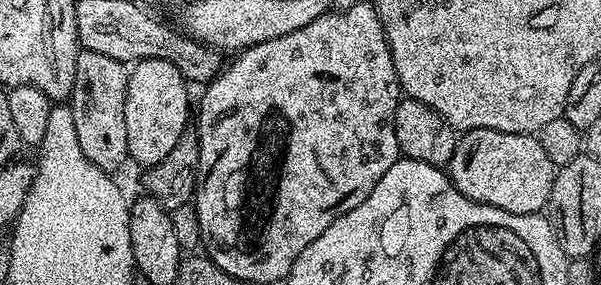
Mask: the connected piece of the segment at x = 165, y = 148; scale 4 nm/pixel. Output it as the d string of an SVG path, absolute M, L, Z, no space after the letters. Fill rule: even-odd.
M146 58L131 65L126 90L126 146L133 161L151 166L162 162L162 158L178 146L178 138L190 128L188 89L189 82L173 62Z

